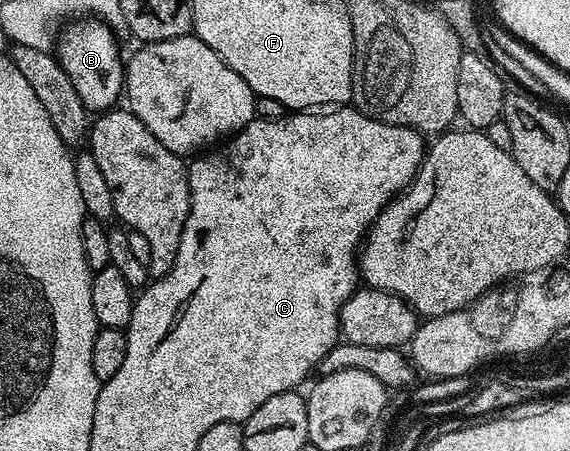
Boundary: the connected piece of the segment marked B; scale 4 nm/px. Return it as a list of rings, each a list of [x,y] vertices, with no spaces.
[[[79,17],[67,26],[70,27],[66,31],[63,29],[56,38],[58,62],[71,78],[72,85],[87,111],[105,112],[117,103],[114,102],[117,98],[119,101],[123,97],[126,81],[124,58],[118,55],[118,46],[114,43],[115,31],[105,22],[91,17]]]

